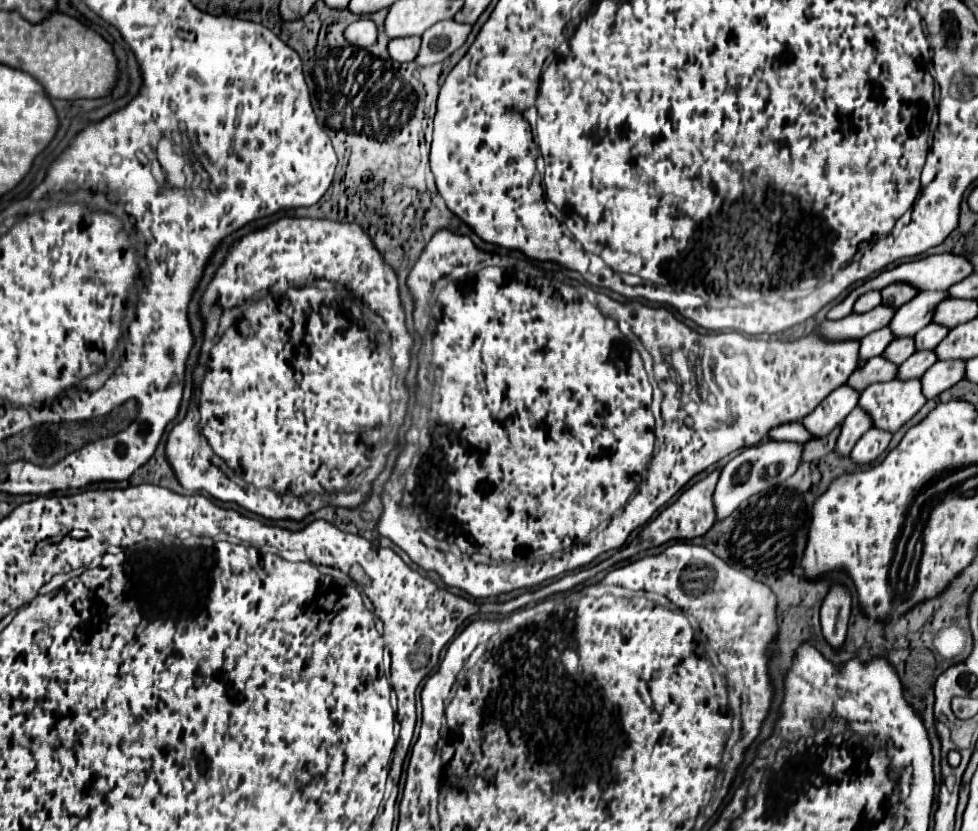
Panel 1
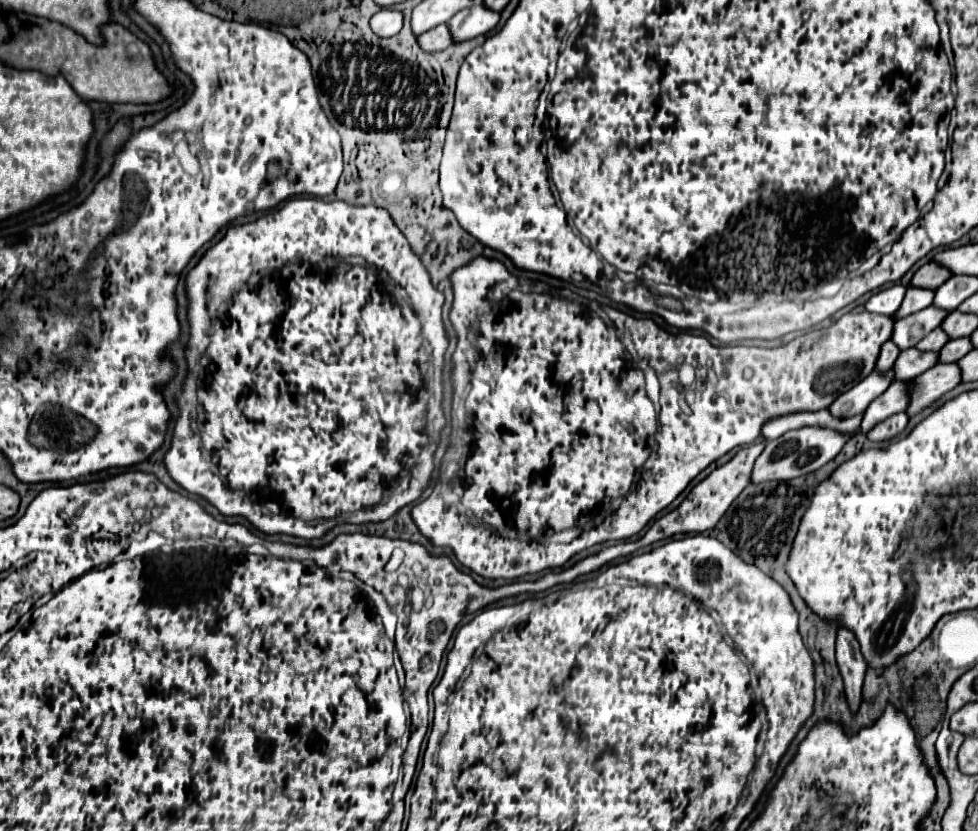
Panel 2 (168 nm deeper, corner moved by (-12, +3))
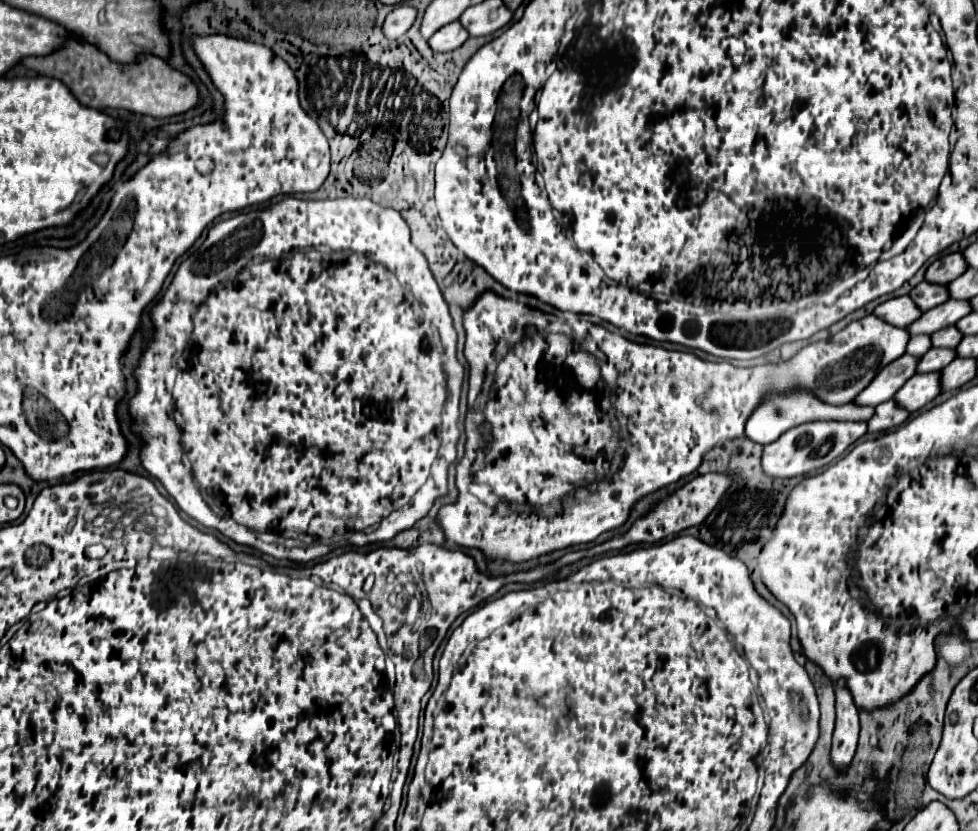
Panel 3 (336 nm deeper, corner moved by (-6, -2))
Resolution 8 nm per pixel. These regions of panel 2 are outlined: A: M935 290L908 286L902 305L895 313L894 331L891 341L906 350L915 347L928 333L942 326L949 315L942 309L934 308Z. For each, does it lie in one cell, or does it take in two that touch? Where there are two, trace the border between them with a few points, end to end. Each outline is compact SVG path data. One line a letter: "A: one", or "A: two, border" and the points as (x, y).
A: two, border (932, 304), (906, 316), (894, 319)

